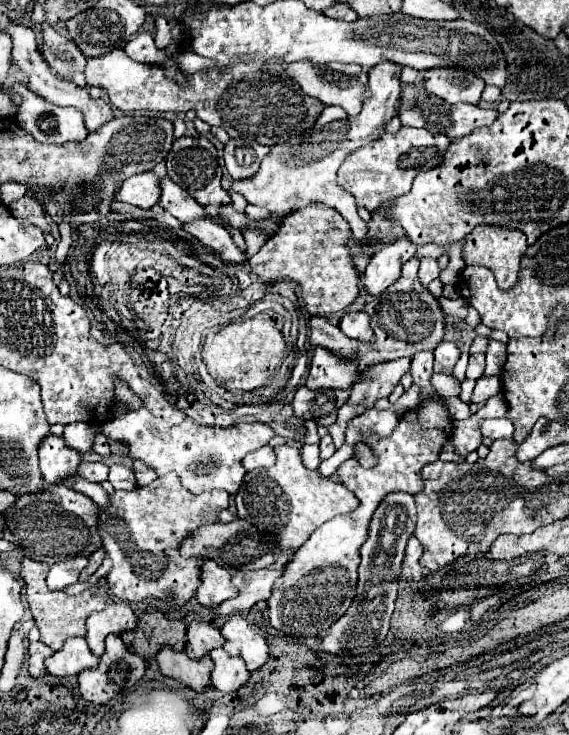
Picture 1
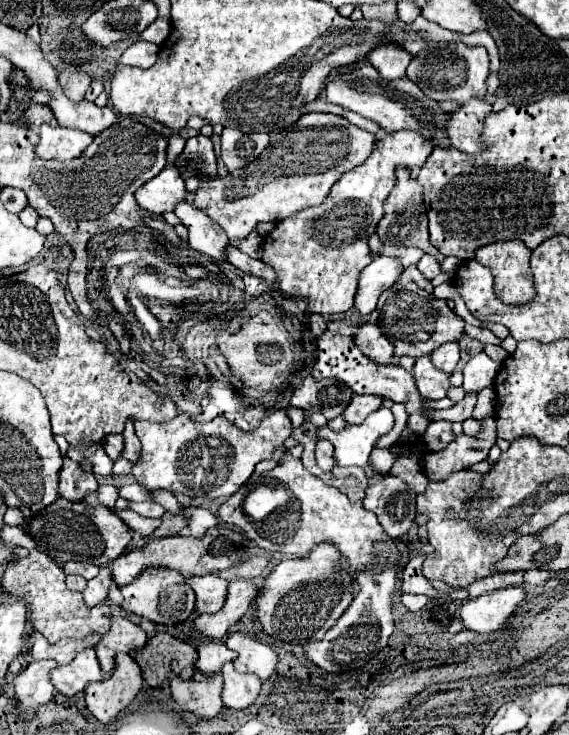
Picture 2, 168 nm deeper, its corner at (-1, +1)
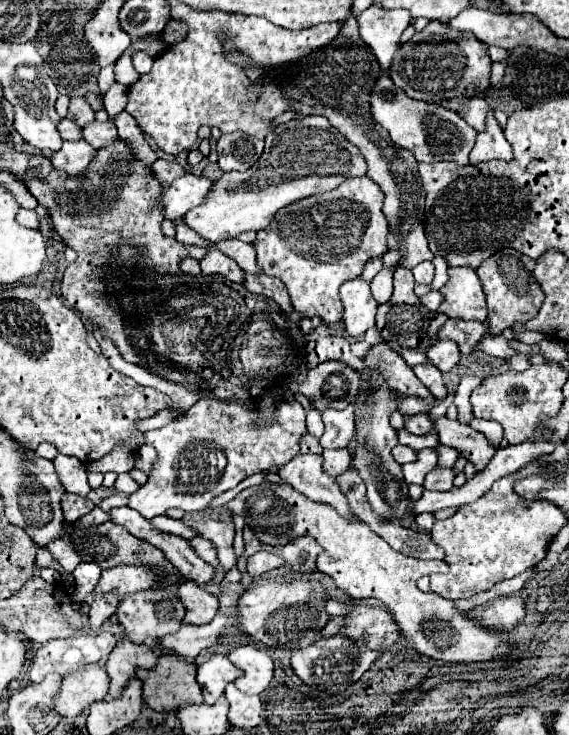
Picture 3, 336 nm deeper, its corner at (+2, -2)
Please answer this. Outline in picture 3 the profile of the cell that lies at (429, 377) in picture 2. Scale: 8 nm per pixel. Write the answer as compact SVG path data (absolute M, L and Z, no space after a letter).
M423 362L423 364L415 366L413 372L415 372L415 376L423 382L423 386L433 394L435 400L443 400L443 398L447 396L447 388L445 388L445 384L443 384L441 372L439 372L433 364Z

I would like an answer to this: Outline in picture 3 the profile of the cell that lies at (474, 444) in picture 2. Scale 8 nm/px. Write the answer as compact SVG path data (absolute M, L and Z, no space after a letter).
M439 464L425 476L425 488L429 490L449 490L453 488L453 480L455 480L455 472L453 468L441 468Z

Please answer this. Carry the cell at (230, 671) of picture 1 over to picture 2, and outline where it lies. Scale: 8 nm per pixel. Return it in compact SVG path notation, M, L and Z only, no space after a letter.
M226 663L222 667L222 675L224 675L222 701L226 707L240 711L254 705L262 685L256 675L242 675L234 669L232 663Z

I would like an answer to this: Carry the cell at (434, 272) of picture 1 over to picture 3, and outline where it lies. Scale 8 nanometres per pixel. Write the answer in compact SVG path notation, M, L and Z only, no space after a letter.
M421 262L421 264L417 264L417 266L413 268L415 282L419 282L419 284L431 284L433 274L435 274L433 262Z

